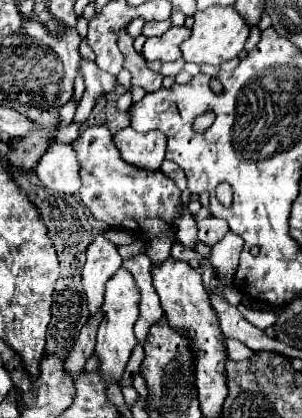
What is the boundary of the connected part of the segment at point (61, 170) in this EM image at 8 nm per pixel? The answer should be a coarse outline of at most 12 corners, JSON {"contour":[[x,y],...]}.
{"contour":[[52,140],[36,164],[58,194],[80,188],[76,150]]}

